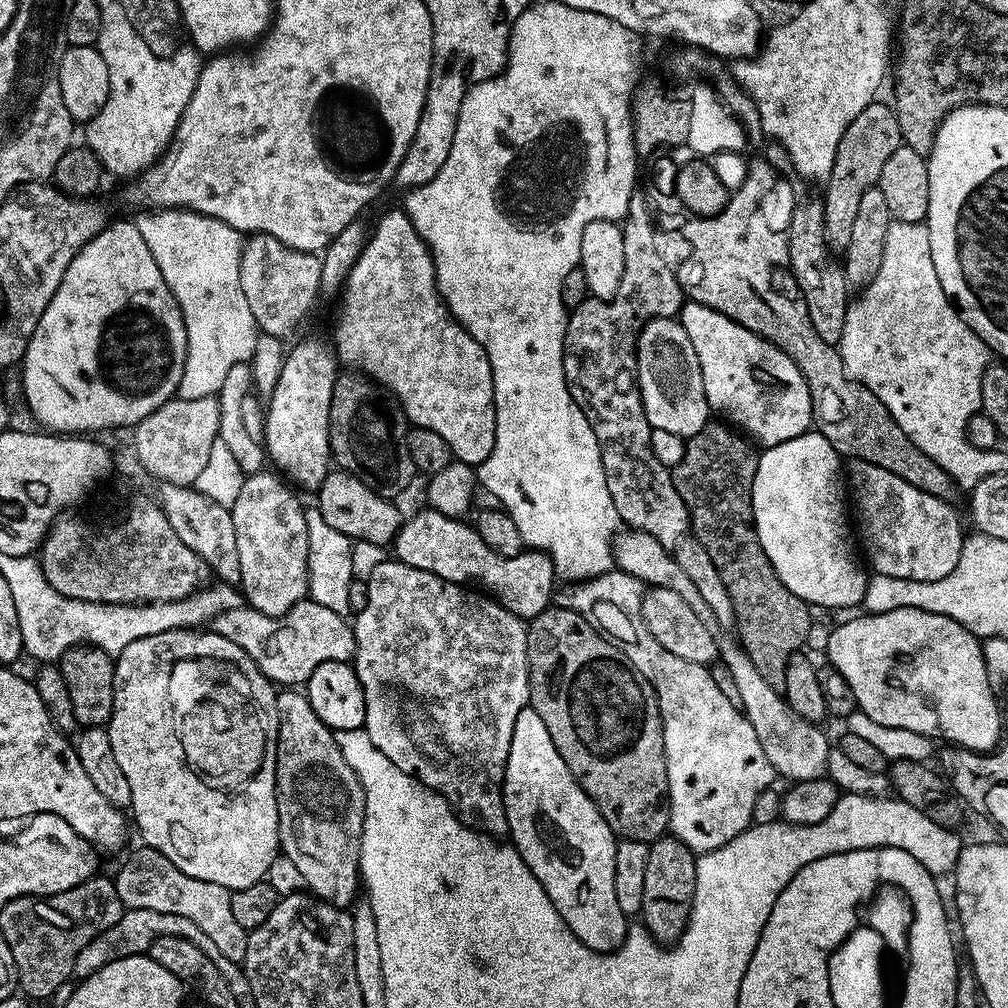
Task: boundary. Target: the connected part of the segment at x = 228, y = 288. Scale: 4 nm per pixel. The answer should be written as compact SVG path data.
M186 208L148 210L140 215L144 216L135 217L135 226L146 246L150 246L150 254L154 254L154 262L158 262L158 270L166 278L166 286L170 286L186 326L186 366L182 370L179 399L206 398L218 393L218 438L233 451L245 475L259 472L265 465L266 454L259 439L250 434L244 418L246 394L253 389L249 361L258 335L254 314L250 314L246 293L242 291L240 267L245 237L226 222Z

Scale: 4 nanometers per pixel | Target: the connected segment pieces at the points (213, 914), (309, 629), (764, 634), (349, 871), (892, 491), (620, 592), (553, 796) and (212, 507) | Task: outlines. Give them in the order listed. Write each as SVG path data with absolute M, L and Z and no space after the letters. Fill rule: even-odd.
M140 846L140 849L125 862L120 868L120 873L114 876L118 898L122 898L125 909L137 908L138 910L158 910L162 914L182 914L182 918L190 918L194 926L198 926L210 938L214 938L214 946L226 957L237 962L243 961L248 945L249 929L243 928L234 919L234 913L230 906L232 893L228 889L218 886L214 882L202 882L198 878L190 878L190 874L182 874L170 858L163 856L158 850L147 846Z
M311 598L300 600L285 616L267 616L247 606L226 610L211 621L210 628L222 634L222 638L238 642L238 646L254 658L265 678L276 686L307 685L310 674L314 674L322 662L351 661L356 654L353 625L327 606L318 606Z
M709 423L698 434L687 437L682 462L671 469L672 481L688 511L691 535L710 554L733 600L739 643L764 677L775 681L783 673L786 661L807 645L814 616L808 613L809 605L802 598L786 590L782 578L770 566L770 558L766 558L756 541L752 483L757 449L752 449L753 445L739 431L720 424ZM780 608L788 608L788 612Z
M281 691L276 697L276 704L282 710L280 714L280 737L276 747L276 797L278 798L278 834L280 835L280 850L283 859L288 859L296 867L297 874L308 883L306 885L307 891L316 899L325 900L327 904L333 904L339 908L351 909L357 899L357 897L355 898L356 888L358 892L362 884L360 878L360 839L362 838L362 822L364 821L362 782L357 778L355 770L346 762L344 750L338 746L336 741L336 733L325 726L322 718L318 718L318 714L314 714L307 695L303 691Z
M852 460L846 468L846 484L850 489L850 504L856 507L854 512L854 528L860 531L859 547L864 547L863 555L868 555L867 563L872 563L871 571L877 576L890 578L910 578L914 582L934 582L938 578L946 578L954 566L958 566L958 554L962 554L962 546L966 535L960 529L960 520L951 508L947 499L934 497L924 493L917 486L911 485L890 470L872 465L869 461Z
M613 570L594 577L593 580L581 580L573 583L564 593L559 593L558 604L561 608L573 608L606 642L610 642L629 664L644 679L652 683L656 691L656 701L660 707L660 721L664 727L664 753L666 754L666 770L668 771L668 827L671 835L685 844L694 854L713 852L726 842L730 842L738 834L742 834L753 823L754 802L762 790L773 787L778 773L770 766L766 754L762 750L762 742L758 742L758 734L754 734L754 726L750 726L743 711L730 706L730 698L714 686L711 671L703 664L686 662L686 658L678 658L678 654L670 654L654 634L646 626L642 618L642 598L646 591L643 580L631 576L628 572Z
M531 706L524 708L514 722L514 734L510 742L510 754L504 771L504 809L508 823L508 836L516 853L530 866L534 878L542 882L550 902L562 914L566 926L583 944L595 952L615 952L622 946L630 927L629 917L618 906L614 895L614 854L618 837L610 830L606 818L594 806L594 802L576 783L572 772L562 762L562 754L546 730L546 722L538 718Z
M161 483L158 503L164 509L170 526L174 526L174 534L197 552L206 562L209 571L217 581L239 585L242 574L242 561L238 558L238 534L234 530L234 518L225 505L211 500L206 494L197 492L195 487L174 486Z

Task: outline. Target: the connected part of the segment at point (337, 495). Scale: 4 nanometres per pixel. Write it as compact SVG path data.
M343 470L329 471L327 478L318 489L318 496L320 496L318 511L322 514L322 518L326 518L326 523L334 526L338 534L346 534L354 542L361 540L385 546L391 545L405 522L405 517L400 516L391 499L370 490L366 482Z

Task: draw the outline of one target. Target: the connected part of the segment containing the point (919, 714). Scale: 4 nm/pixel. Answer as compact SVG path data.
M903 608L859 615L831 629L826 653L827 663L846 678L859 711L882 726L898 726L933 738L941 736L949 745L970 752L988 754L999 745L1000 708L992 693L994 685L984 661L981 637L954 622L954 618L930 614L930 610Z

